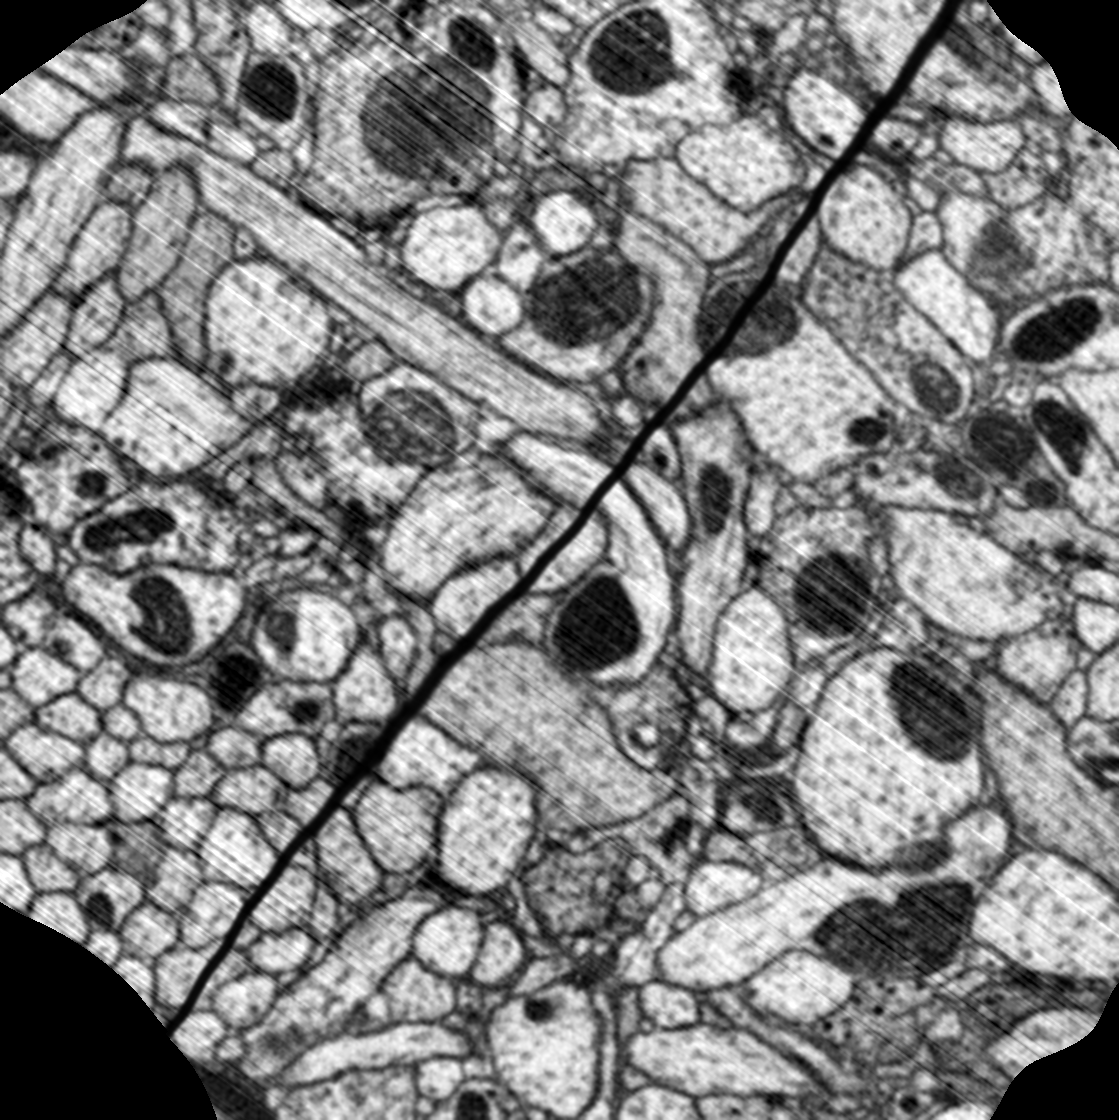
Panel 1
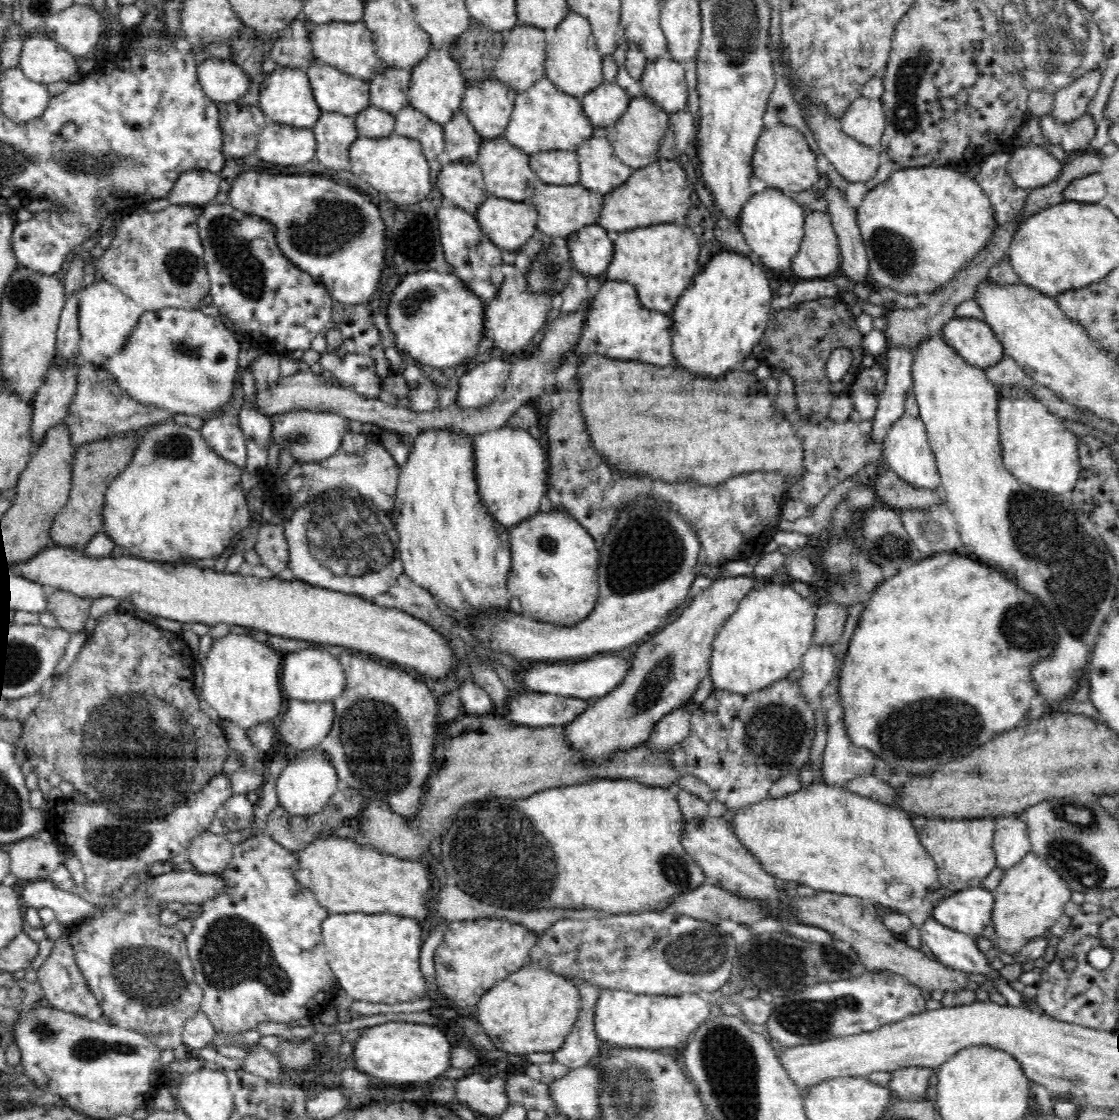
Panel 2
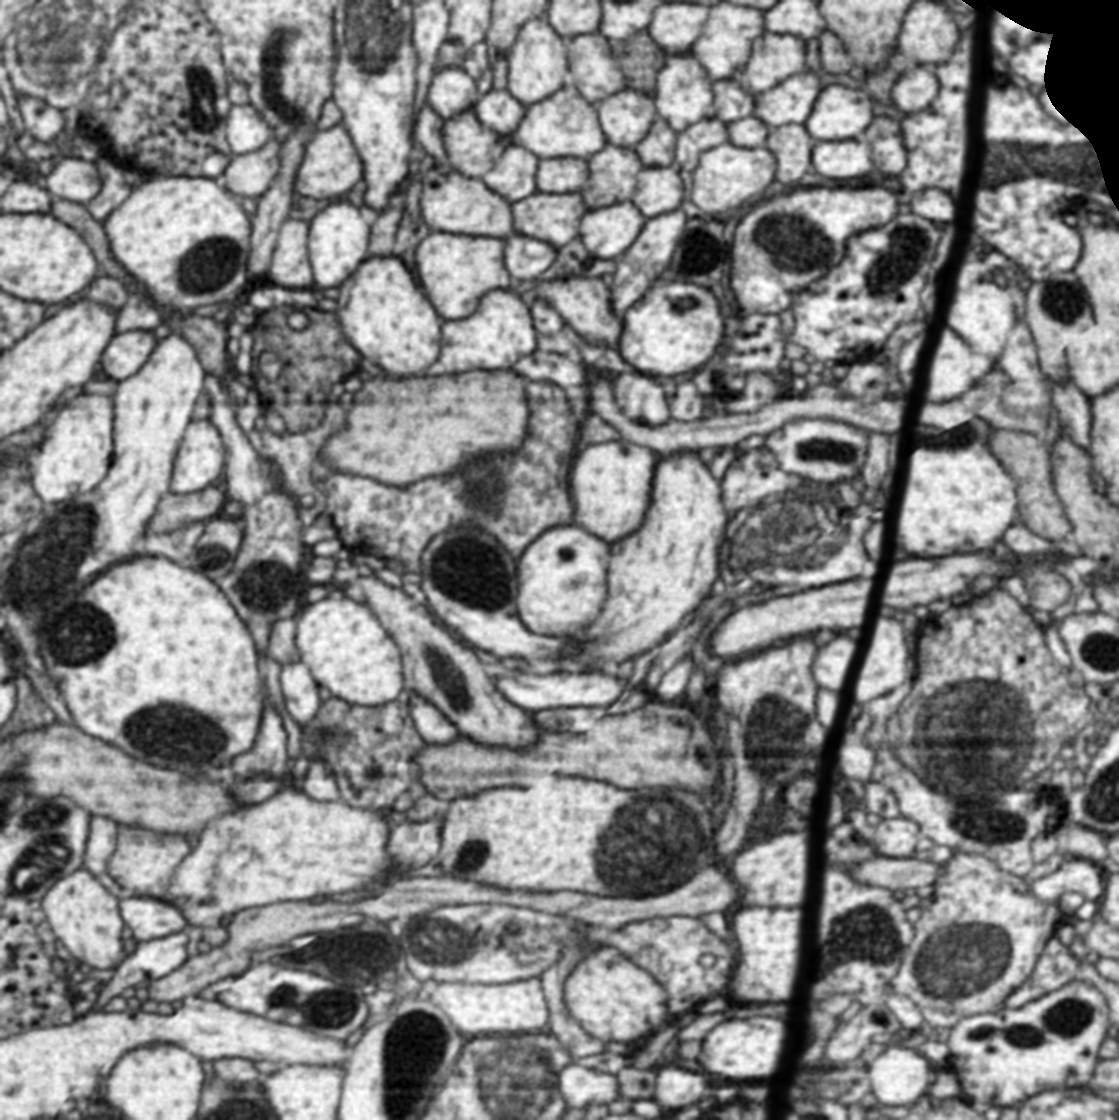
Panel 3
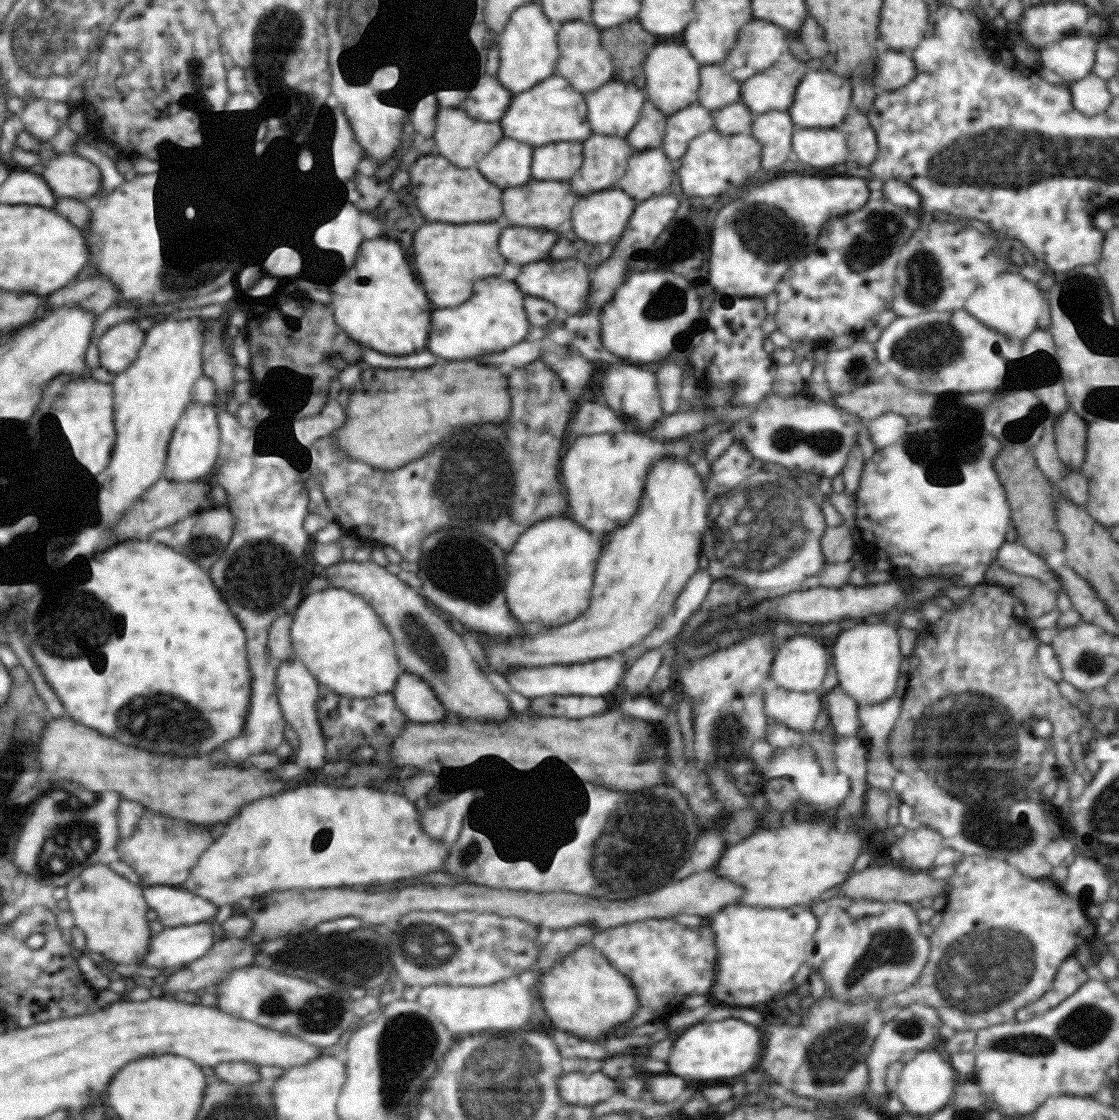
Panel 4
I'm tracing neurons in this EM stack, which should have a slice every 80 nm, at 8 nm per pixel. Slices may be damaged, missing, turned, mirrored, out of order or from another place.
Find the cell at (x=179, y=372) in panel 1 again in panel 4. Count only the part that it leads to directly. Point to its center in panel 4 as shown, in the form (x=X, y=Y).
(x=938, y=353)

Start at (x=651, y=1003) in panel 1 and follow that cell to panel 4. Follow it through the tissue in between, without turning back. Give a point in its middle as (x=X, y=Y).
(x=122, y=344)

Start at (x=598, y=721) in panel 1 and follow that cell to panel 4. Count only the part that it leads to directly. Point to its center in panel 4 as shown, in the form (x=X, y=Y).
(x=393, y=414)

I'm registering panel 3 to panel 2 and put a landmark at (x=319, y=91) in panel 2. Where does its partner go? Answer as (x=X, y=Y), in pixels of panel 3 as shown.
(x=805, y=104)

